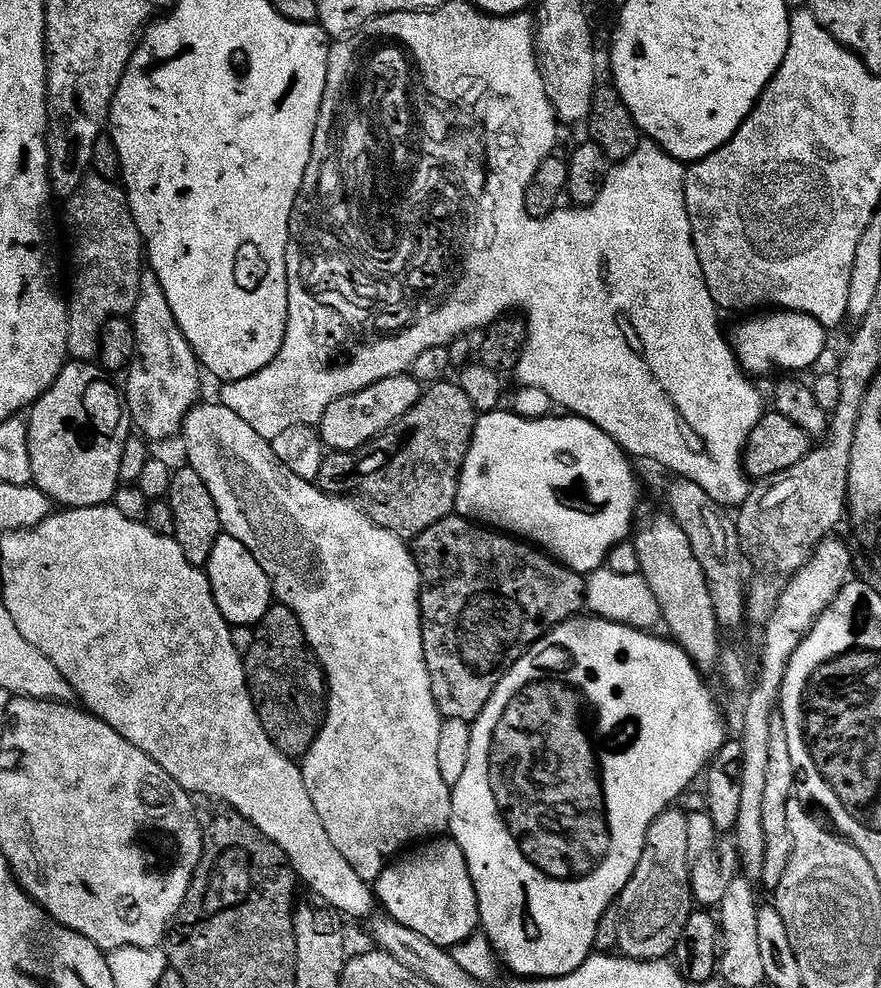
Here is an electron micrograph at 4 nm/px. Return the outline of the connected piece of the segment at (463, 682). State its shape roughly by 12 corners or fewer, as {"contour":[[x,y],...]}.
{"contour":[[451,515],[414,540],[444,720],[585,611],[585,577]]}

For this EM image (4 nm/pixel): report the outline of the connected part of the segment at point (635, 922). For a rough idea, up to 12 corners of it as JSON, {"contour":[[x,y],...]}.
{"contour":[[688,812],[650,826],[620,893],[630,960],[663,960],[694,910]]}

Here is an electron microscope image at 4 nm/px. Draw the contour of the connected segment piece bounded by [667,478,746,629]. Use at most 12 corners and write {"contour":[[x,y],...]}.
{"contour":[[672,478],[667,511],[706,574],[716,621],[746,620],[736,521],[698,482]]}

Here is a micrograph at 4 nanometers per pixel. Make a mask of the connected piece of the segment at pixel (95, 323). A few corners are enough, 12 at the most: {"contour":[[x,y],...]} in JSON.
{"contour":[[119,183],[67,197],[68,354],[131,317],[146,249]]}

